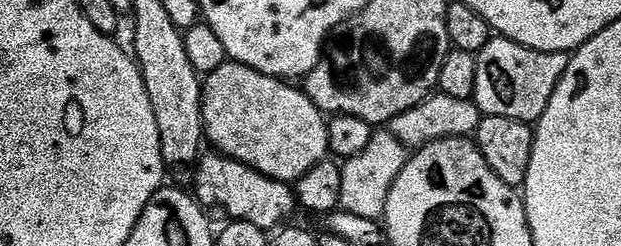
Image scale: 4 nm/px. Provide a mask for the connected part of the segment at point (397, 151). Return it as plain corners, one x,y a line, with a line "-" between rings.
390,131
372,132
365,151
342,162
339,209
349,215
361,215
364,219
382,222
387,216
389,191
393,191
393,183
397,183
397,175
401,175
408,156
409,149

